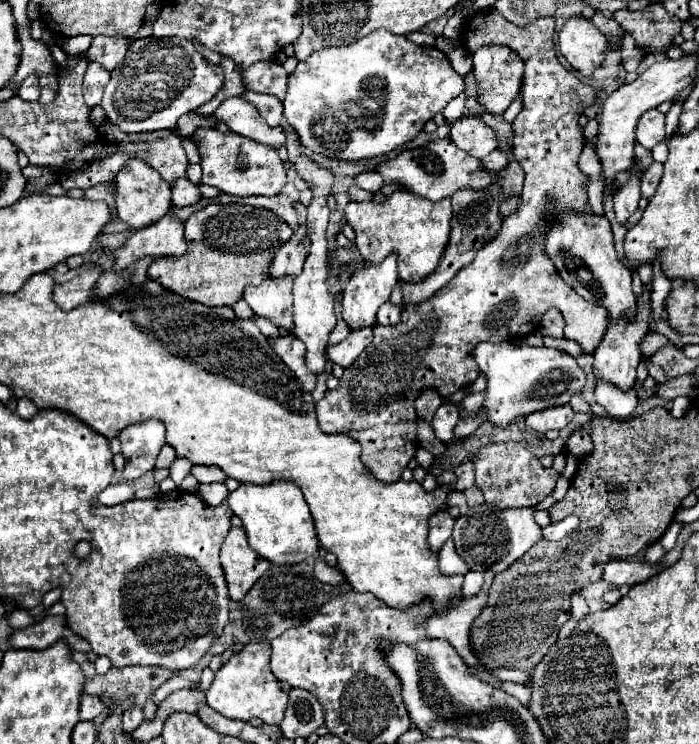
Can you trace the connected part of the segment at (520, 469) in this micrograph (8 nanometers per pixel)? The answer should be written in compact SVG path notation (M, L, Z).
M491 442L479 446L471 458L475 464L475 484L481 488L485 502L499 508L535 508L543 498L551 496L551 468L543 468L539 458L533 456L519 442Z

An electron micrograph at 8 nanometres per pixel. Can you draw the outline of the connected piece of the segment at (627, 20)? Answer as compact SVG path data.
M649 4L645 10L617 10L613 12L613 20L633 36L635 44L645 48L645 52L655 48L669 48L673 38L681 32L683 22L669 14L663 4Z

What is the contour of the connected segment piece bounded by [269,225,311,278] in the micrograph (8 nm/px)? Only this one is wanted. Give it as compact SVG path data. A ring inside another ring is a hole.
M304 225L293 233L293 237L279 252L275 254L275 260L271 260L269 276L271 278L283 278L283 276L299 276L303 272L303 264L308 256L309 238L307 238Z

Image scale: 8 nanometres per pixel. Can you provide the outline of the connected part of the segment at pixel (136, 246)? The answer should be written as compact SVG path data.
M173 214L163 216L163 220L133 232L129 240L109 250L113 254L113 270L125 270L137 260L149 258L167 258L167 256L183 256L187 252L187 242L183 236L183 222L179 222Z

